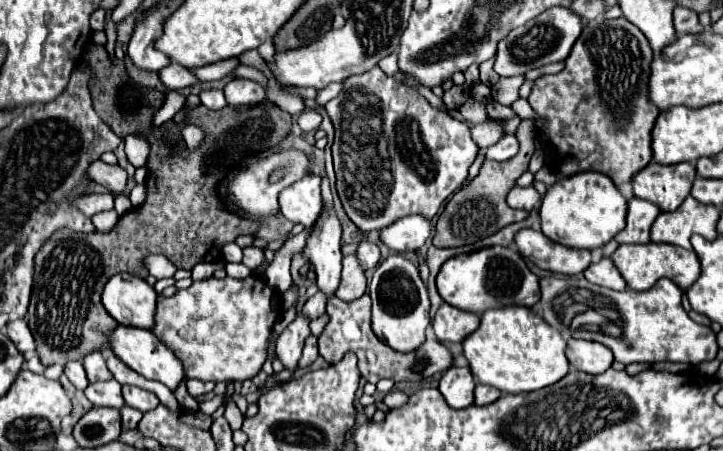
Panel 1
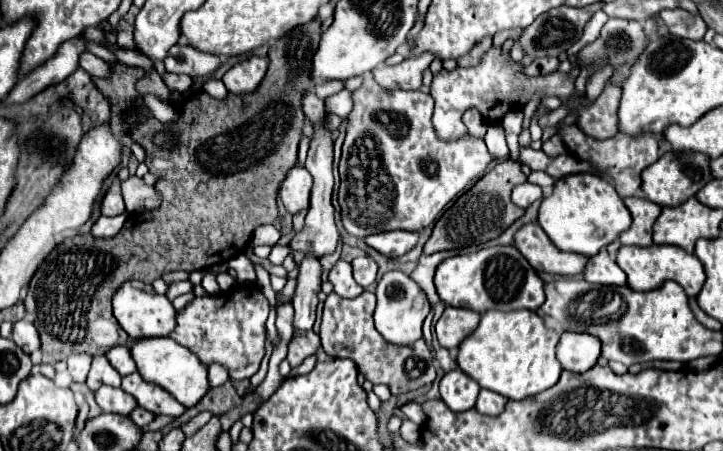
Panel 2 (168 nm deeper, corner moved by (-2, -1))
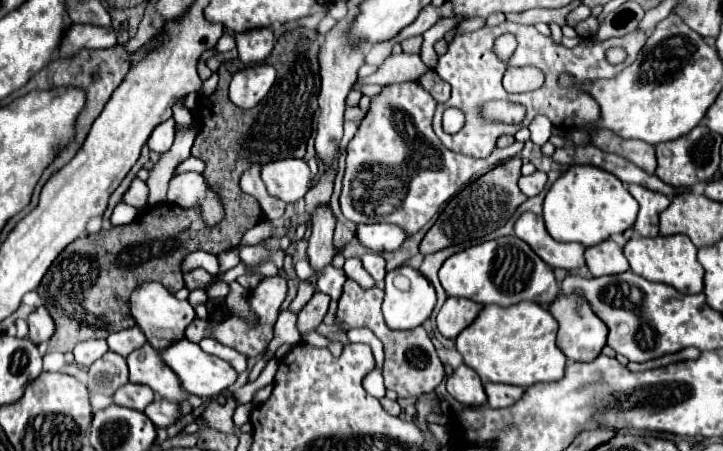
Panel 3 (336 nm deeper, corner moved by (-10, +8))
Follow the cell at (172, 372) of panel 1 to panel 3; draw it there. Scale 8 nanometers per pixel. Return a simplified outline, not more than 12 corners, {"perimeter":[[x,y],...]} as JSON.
{"perimeter":[[187,339],[161,351],[183,389],[209,399],[237,381],[223,359]]}

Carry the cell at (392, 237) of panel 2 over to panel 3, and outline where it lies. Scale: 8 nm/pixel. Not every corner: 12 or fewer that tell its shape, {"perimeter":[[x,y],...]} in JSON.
{"perimeter":[[389,223],[357,225],[355,239],[369,251],[399,249],[407,239]]}

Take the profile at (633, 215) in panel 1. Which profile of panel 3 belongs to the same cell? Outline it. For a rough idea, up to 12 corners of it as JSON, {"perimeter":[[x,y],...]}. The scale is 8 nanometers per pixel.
{"perimeter":[[629,185],[639,203],[633,225],[643,237],[659,235],[659,215],[669,197],[641,185]]}

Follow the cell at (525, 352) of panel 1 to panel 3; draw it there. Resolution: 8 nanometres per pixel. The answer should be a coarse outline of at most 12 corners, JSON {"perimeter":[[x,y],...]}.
{"perimeter":[[483,307],[455,345],[483,383],[559,381],[557,321]]}

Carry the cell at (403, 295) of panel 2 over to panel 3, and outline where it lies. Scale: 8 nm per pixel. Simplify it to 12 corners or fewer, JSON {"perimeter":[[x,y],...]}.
{"perimeter":[[407,265],[385,275],[383,317],[391,329],[423,325],[433,285]]}

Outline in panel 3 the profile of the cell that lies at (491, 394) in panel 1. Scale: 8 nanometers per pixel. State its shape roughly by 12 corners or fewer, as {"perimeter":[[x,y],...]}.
{"perimeter":[[487,383],[487,403],[493,409],[509,407],[525,389],[505,383]]}

